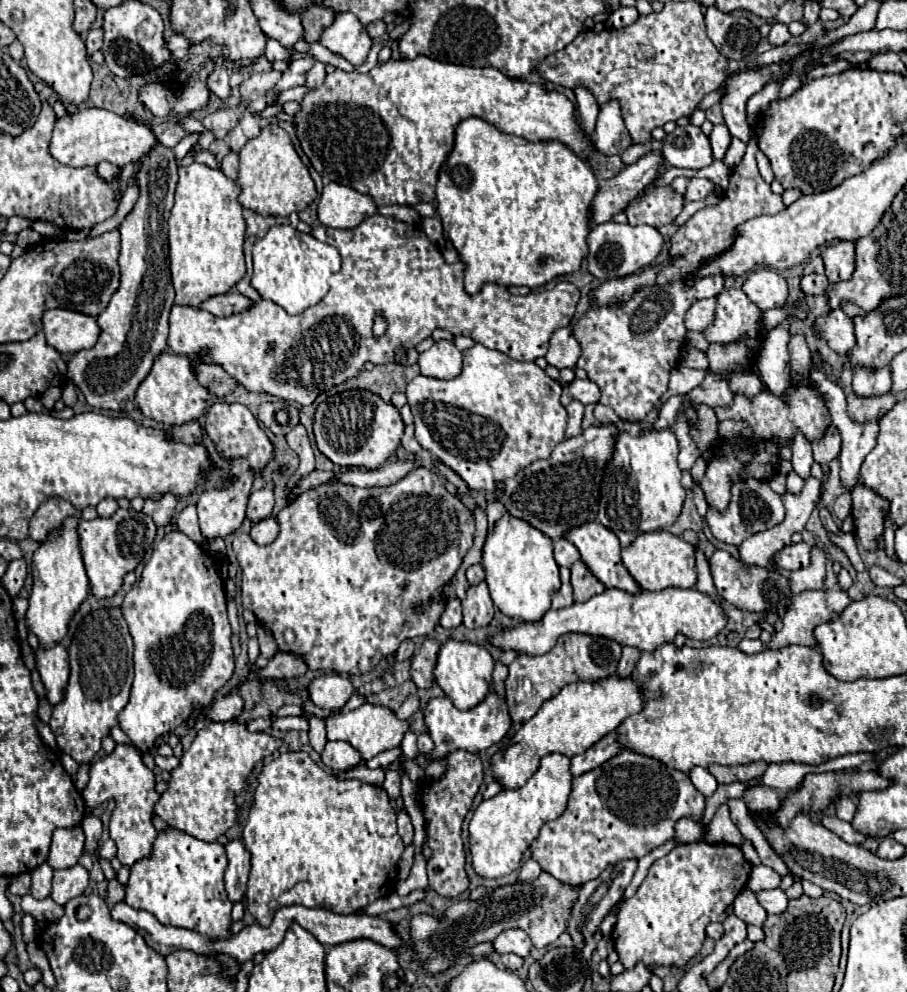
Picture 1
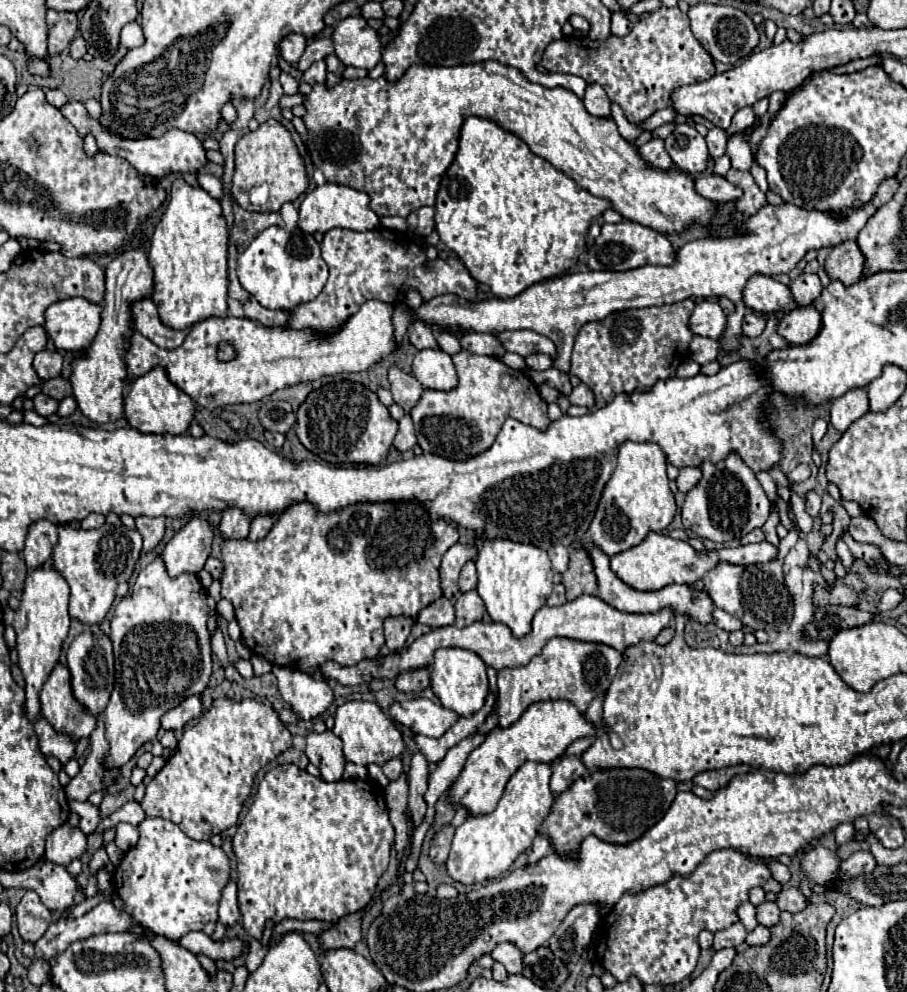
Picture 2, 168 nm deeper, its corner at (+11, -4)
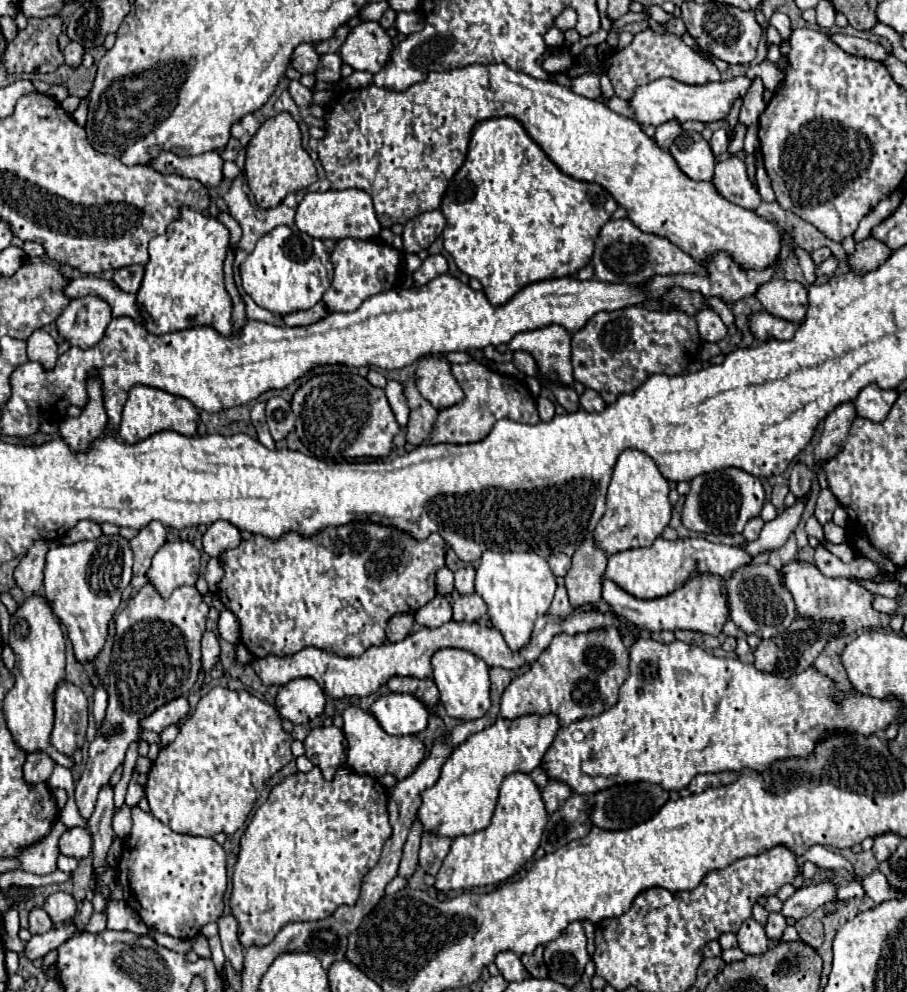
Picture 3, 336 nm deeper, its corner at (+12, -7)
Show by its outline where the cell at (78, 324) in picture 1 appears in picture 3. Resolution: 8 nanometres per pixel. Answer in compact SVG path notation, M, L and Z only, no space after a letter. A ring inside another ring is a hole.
M84 296L72 300L56 320L60 334L82 350L96 346L112 320L112 308L100 296Z

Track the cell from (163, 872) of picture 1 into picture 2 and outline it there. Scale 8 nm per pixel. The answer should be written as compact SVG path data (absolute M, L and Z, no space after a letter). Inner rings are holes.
M159 817L139 823L139 833L139 843L125 853L121 865L113 873L115 891L123 899L125 911L151 931L155 931L155 927L175 929L171 935L187 935L195 929L203 929L209 921L217 921L221 889L229 881L229 859L223 849L209 841L193 841L175 823Z

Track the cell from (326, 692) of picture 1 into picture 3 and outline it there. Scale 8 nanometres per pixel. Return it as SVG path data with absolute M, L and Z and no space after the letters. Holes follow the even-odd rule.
M294 678L276 694L276 712L292 724L306 724L322 714L326 696L312 678Z

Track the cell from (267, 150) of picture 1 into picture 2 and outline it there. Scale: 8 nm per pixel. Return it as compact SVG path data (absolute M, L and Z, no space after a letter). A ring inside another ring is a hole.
M267 119L265 123L259 125L257 131L251 131L247 135L243 135L235 147L235 175L233 175L233 199L237 201L239 207L247 211L254 212L273 212L277 213L281 209L281 205L285 203L293 203L299 195L305 193L309 185L307 173L305 173L305 165L303 159L299 157L299 151L291 139L291 133L277 123L275 119ZM262 184L269 185L269 193L264 202L260 206L251 205L251 192Z

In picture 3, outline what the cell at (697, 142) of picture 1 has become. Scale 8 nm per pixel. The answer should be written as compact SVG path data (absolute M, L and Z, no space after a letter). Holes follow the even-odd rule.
M682 132L668 150L688 178L712 180L716 156L700 132Z

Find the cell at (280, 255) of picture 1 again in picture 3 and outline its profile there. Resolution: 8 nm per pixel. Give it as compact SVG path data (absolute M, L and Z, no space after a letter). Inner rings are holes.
M278 226L258 240L256 248L242 262L240 274L246 294L258 306L270 310L272 314L286 316L316 306L332 284L334 268L330 254L318 238L312 238L296 228Z

